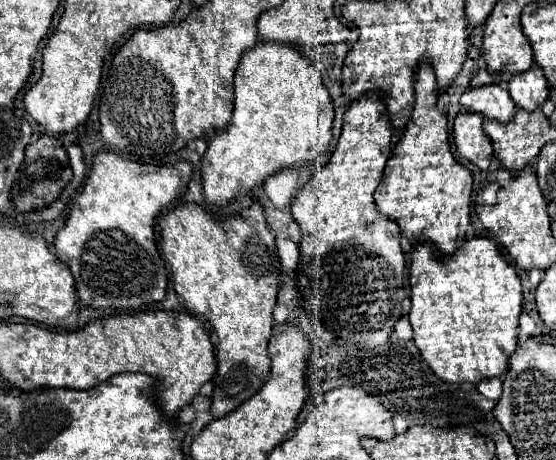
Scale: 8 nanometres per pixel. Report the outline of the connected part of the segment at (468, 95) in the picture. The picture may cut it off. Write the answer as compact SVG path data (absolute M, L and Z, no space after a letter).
M484 85L466 91L460 97L460 105L464 111L480 113L496 121L508 121L516 113L516 103L512 103L508 91L498 85Z

